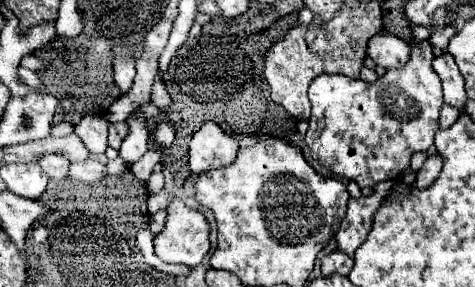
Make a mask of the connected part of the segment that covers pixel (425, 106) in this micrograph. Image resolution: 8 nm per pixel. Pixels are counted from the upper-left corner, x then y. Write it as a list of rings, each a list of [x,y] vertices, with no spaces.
[[[412,42],[412,56],[400,70],[388,70],[374,84],[362,80],[348,80],[344,76],[318,76],[310,84],[312,118],[306,132],[306,144],[312,158],[328,166],[334,174],[354,180],[360,188],[376,186],[384,180],[396,180],[396,176],[410,164],[410,156],[416,150],[428,150],[434,144],[434,134],[440,128],[438,112],[444,104],[440,92],[440,80],[432,72],[432,46],[428,42]]]

